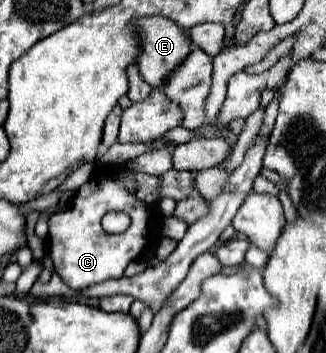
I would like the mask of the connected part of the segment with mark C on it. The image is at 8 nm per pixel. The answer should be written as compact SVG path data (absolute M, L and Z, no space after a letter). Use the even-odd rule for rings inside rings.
M96 176L94 180L82 184L72 206L50 216L48 226L48 256L52 258L58 276L72 290L82 290L112 278L122 278L124 268L144 252L156 234L156 222L146 202L140 202L140 198L126 190L118 176ZM110 210L122 210L132 218L132 224L126 232L106 234L102 230L100 220Z

